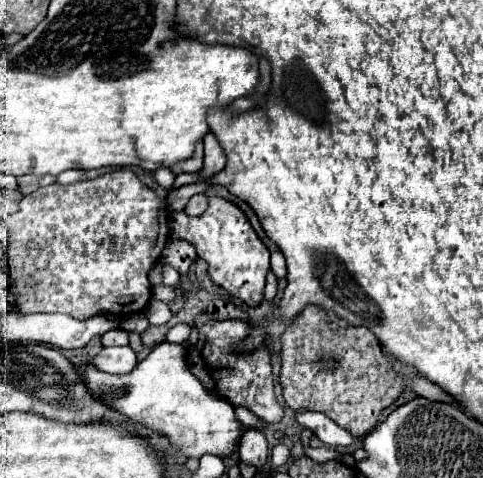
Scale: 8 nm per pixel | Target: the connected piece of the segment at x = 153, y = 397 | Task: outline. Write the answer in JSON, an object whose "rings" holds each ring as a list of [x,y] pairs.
{"rings":[[[163,341],[127,375],[109,375],[91,365],[81,365],[79,373],[93,397],[103,399],[105,405],[129,415],[133,421],[161,431],[175,447],[181,449],[183,455],[201,457],[205,453],[213,453],[217,457],[229,457],[239,445],[243,425],[225,399],[209,395],[201,383],[185,371],[185,363],[185,349]]]}

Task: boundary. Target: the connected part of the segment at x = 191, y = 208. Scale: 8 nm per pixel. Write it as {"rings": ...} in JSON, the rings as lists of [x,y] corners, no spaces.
{"rings":[[[199,193],[199,195],[193,195],[185,207],[185,213],[187,215],[201,215],[201,211],[207,209],[207,195],[205,193]]]}

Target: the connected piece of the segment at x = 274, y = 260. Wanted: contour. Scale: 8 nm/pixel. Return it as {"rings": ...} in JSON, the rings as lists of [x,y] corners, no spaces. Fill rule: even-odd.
{"rings":[[[281,251],[271,253],[271,271],[275,273],[275,277],[277,277],[277,279],[285,277],[287,269],[285,269],[285,257],[283,257],[283,253],[281,253]]]}

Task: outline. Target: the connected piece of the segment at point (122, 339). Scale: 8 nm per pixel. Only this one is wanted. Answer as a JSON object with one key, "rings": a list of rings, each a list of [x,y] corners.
{"rings":[[[117,328],[107,331],[101,336],[101,343],[104,347],[126,346],[129,344],[129,333]]]}

